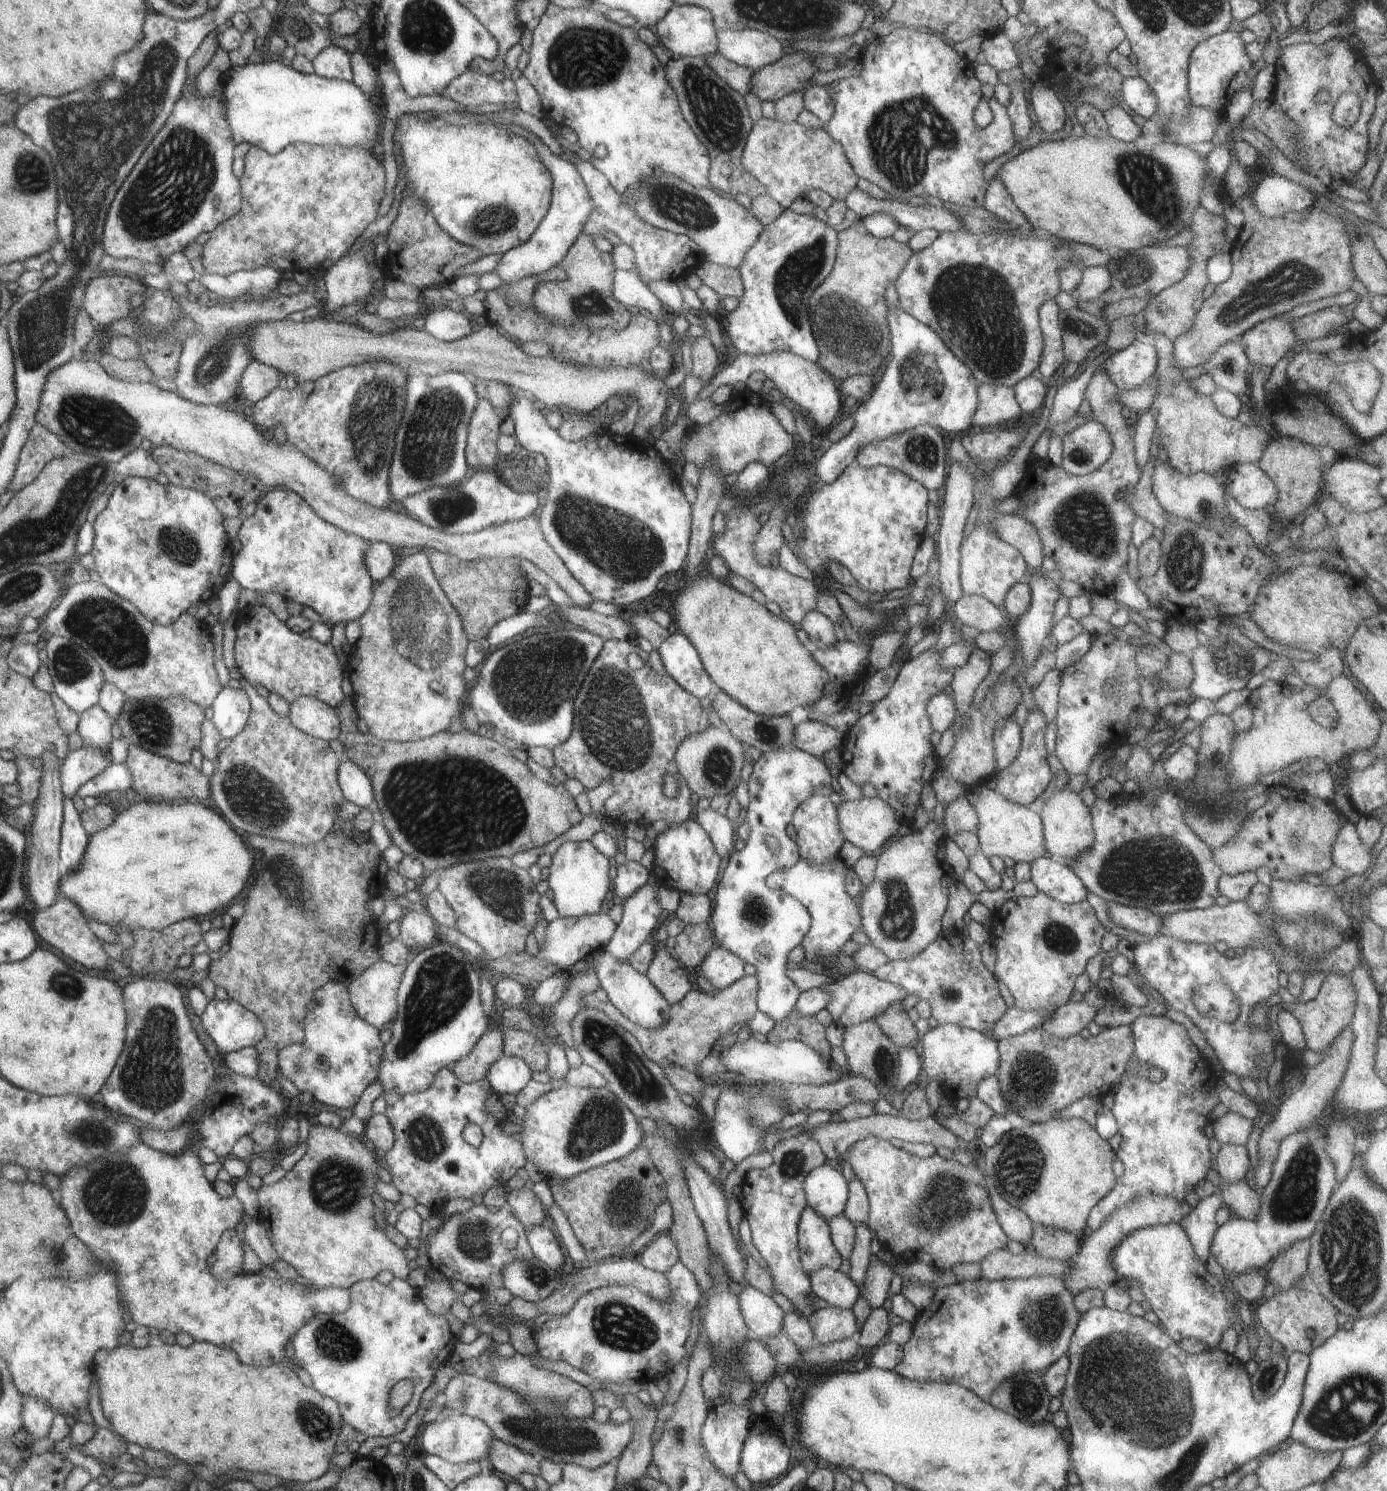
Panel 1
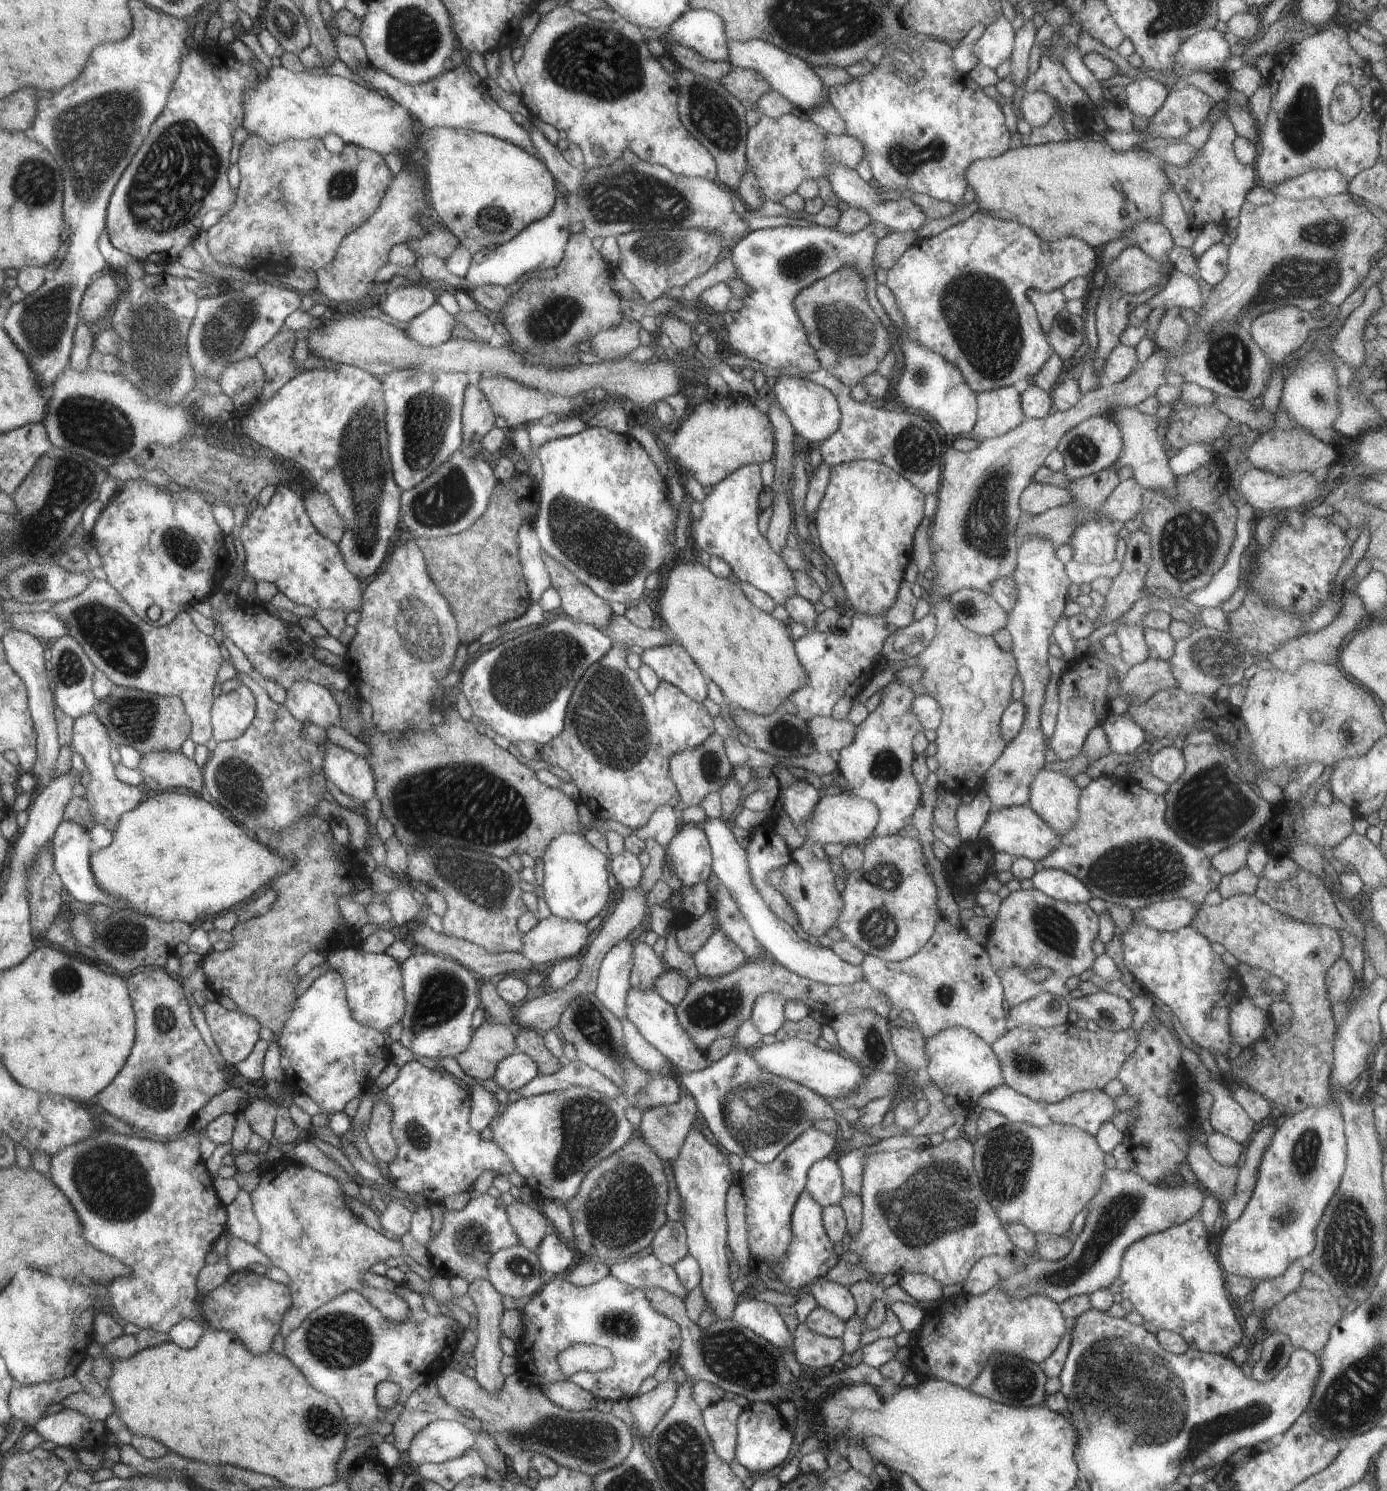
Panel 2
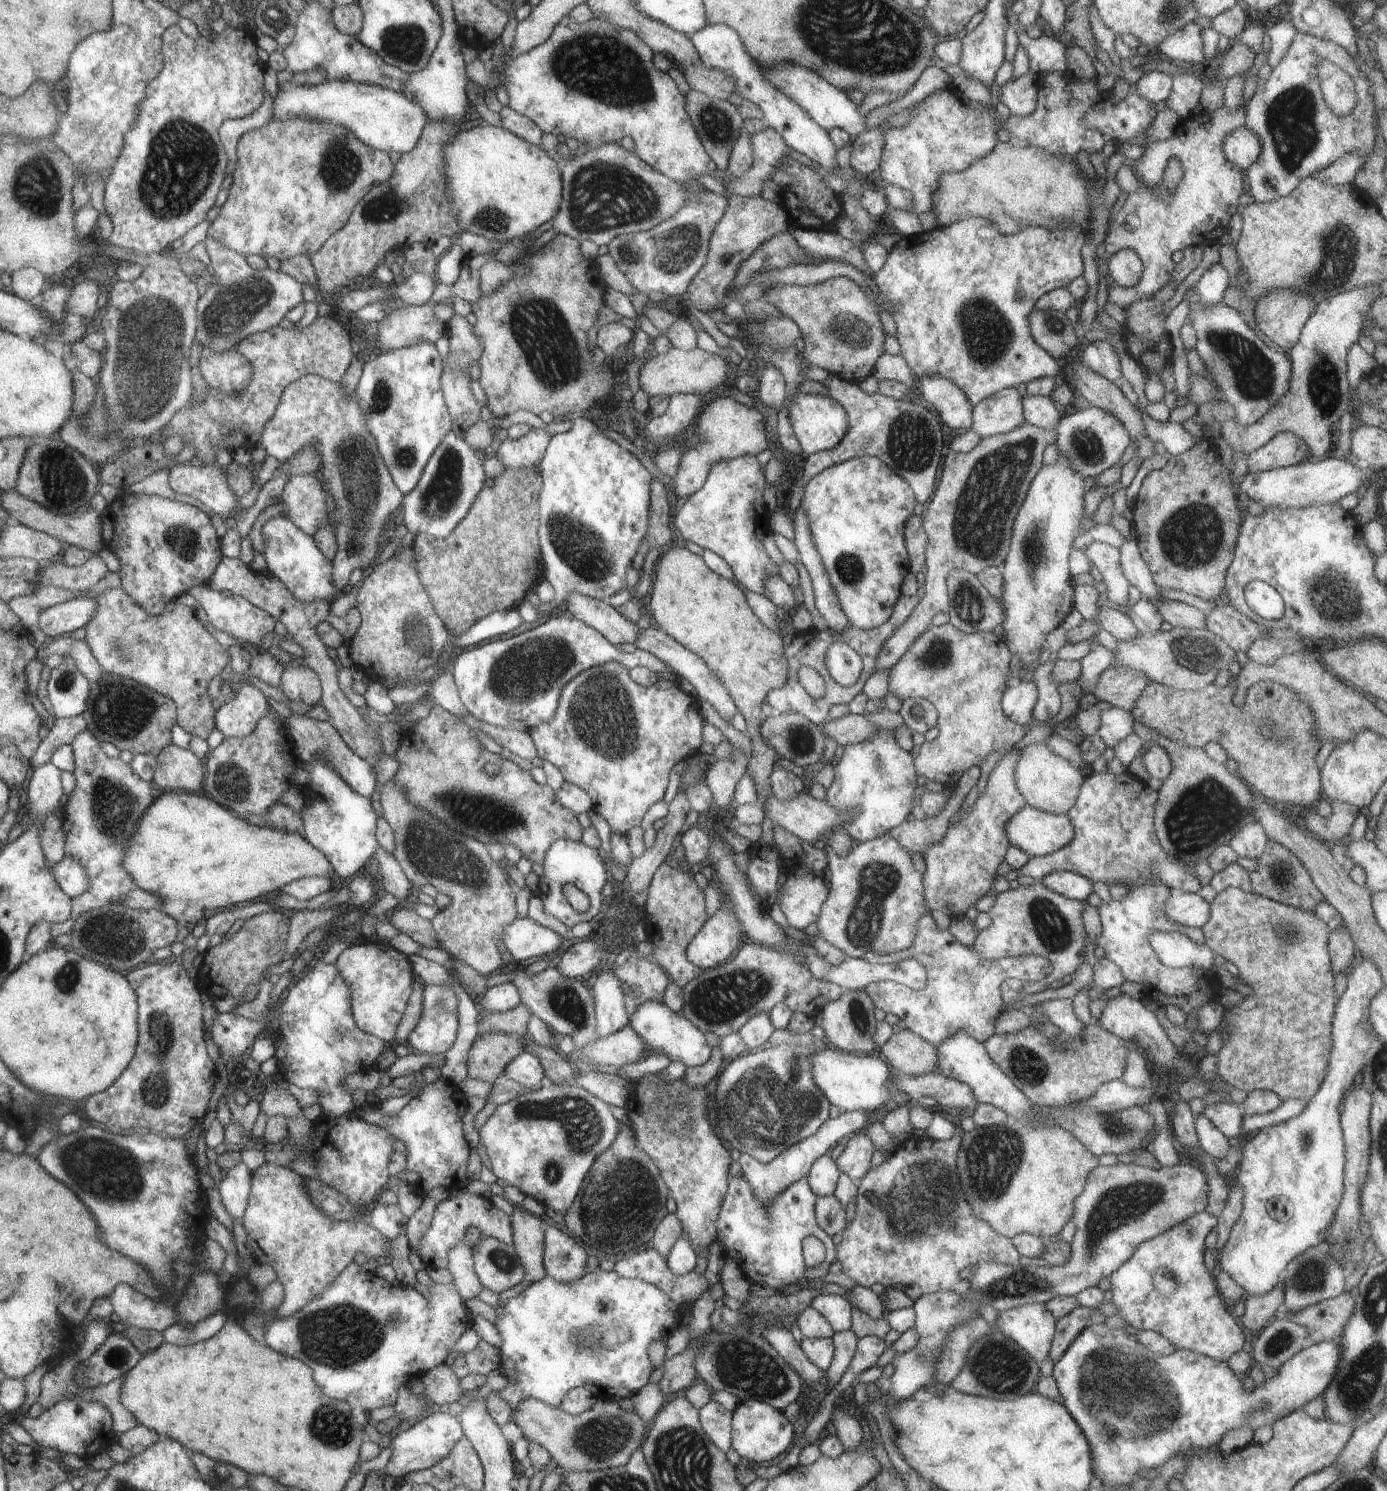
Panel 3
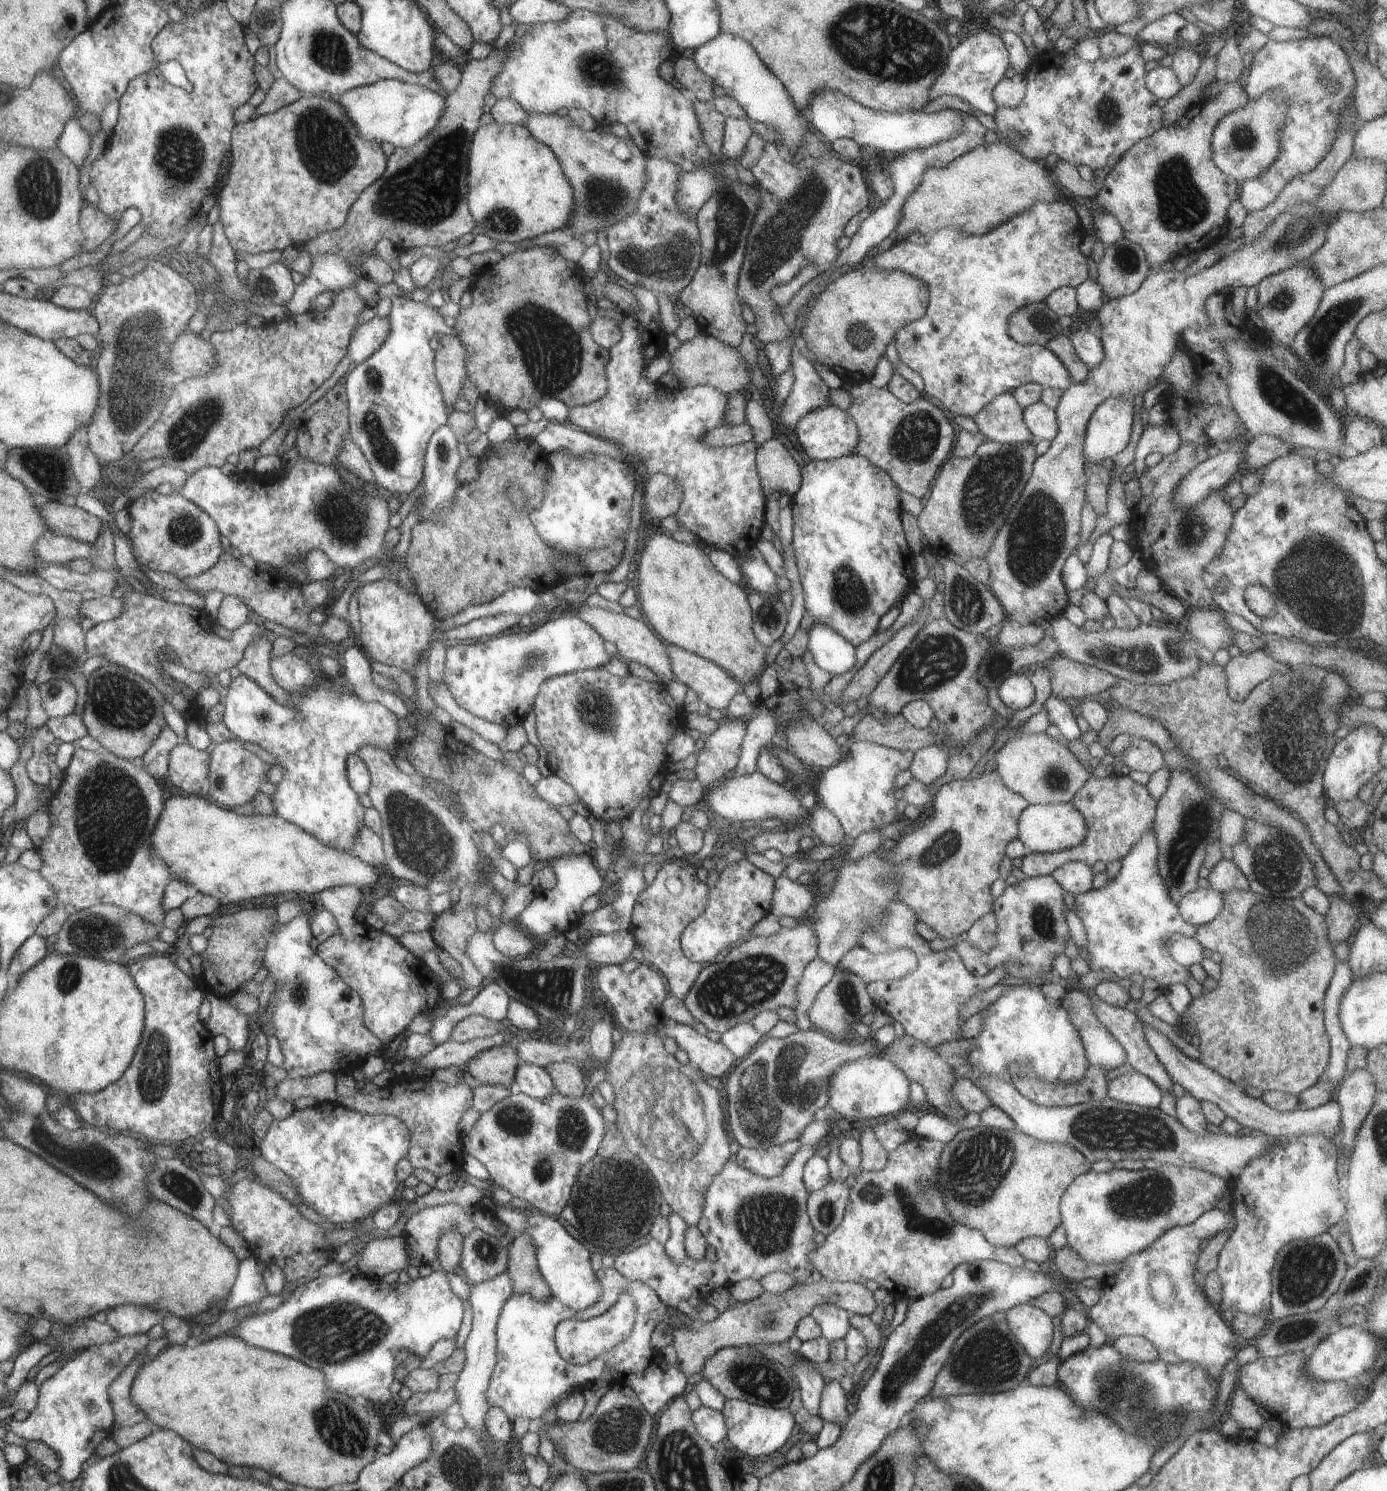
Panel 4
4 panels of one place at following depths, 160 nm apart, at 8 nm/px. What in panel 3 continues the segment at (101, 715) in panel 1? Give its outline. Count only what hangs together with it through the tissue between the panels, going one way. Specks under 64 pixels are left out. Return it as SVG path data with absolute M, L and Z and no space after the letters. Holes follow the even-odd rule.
M87 728L74 738L70 746L73 750L76 765L73 770L73 774L76 777L76 787L68 795L65 817L62 821L65 834L65 856L72 855L86 867L89 873L90 888L88 892L72 899L73 914L66 922L51 923L54 939L60 934L70 935L75 920L82 913L92 909L99 909L104 905L117 904L118 899L125 899L126 895L137 890L136 882L134 882L128 870L124 868L124 858L126 850L128 850L128 844L130 844L130 838L136 833L136 828L140 826L142 816L152 806L158 793L154 784L142 780L128 763L124 764L122 759L118 757L108 758L108 755L102 752L98 737L94 736L94 733Z

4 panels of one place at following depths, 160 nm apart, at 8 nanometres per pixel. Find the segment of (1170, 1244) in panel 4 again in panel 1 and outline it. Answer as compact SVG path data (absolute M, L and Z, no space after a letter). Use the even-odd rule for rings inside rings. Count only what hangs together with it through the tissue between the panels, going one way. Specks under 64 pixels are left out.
M1180 1223L1149 1226L1127 1234L1114 1248L1111 1263L1118 1278L1132 1278L1142 1284L1140 1288L1145 1299L1151 1304L1152 1311L1160 1319L1160 1326L1175 1343L1184 1339L1198 1339L1207 1348L1217 1348L1222 1333L1238 1322L1236 1306L1232 1306L1225 1297L1226 1283L1216 1280L1216 1277L1208 1272L1207 1266L1198 1258Z

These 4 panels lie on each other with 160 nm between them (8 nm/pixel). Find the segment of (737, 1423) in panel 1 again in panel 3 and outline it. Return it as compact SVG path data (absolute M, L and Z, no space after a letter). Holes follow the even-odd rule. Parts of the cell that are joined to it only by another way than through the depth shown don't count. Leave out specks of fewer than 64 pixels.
M711 1400L700 1409L700 1419L704 1432L709 1436L709 1439L725 1453L730 1450L733 1411Z

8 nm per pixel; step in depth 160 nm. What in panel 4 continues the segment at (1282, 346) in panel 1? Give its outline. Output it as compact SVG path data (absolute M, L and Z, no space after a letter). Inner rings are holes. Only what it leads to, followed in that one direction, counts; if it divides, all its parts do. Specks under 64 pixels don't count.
M1295 265L1289 269L1263 278L1256 286L1257 309L1266 330L1276 343L1290 348L1294 337L1310 322L1317 311L1325 286L1309 265Z

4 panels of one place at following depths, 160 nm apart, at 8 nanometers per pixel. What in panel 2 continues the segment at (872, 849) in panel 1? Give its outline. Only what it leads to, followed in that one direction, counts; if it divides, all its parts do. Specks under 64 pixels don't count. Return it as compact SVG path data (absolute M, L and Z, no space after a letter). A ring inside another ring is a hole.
M849 792L838 795L823 794L815 805L813 815L805 822L802 831L804 838L825 845L829 842L847 845L863 846L866 839L873 836L874 829L879 821L878 807L868 799L863 799Z

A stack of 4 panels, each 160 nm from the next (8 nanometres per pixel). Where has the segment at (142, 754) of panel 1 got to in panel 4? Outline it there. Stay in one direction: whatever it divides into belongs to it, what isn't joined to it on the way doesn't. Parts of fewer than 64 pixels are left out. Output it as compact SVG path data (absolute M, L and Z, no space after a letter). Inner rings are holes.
M190 743L176 745L169 754L165 778L178 793L200 794L200 782L208 776L208 750L195 749Z

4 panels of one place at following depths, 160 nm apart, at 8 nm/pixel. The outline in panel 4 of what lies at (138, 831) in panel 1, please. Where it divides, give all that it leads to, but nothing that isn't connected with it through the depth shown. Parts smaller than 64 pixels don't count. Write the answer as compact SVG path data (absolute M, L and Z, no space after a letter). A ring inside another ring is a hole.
M178 792L167 794L165 808L161 812L160 819L157 820L157 826L153 832L152 846L153 852L168 865L171 880L181 880L197 890L197 893L191 899L186 900L186 902L180 906L180 910L186 918L185 921L188 922L194 918L198 918L198 916L216 915L217 908L221 904L242 904L242 902L248 902L248 900L256 901L256 898L263 897L275 902L276 894L304 894L304 892L306 892L306 894L319 894L326 889L346 885L358 885L361 891L362 886L366 885L374 889L374 882L376 882L376 878L378 878L379 871L376 867L366 864L362 859L350 853L324 844L324 842L319 841L314 835L307 833L305 829L298 828L297 825L292 824L290 821L285 821L282 817L268 815L238 816L236 810L234 812L232 812L232 810L224 810L224 807L220 808L220 806L216 806L214 802L208 802L208 799L204 800L204 798L200 798L200 794L188 795Z

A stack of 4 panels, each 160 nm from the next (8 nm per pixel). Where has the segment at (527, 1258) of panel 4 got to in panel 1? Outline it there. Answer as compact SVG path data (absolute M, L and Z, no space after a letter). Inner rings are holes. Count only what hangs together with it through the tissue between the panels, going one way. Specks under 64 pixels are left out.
M526 1187L506 1192L506 1206L523 1222L526 1230L542 1226L546 1214L542 1201Z

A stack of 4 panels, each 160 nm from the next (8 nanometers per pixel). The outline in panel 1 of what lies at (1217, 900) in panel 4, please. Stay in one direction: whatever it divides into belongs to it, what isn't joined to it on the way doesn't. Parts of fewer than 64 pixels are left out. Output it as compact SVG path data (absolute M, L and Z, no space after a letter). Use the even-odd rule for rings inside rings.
M1107 903L1110 920L1126 930L1150 937L1158 934L1164 916L1153 913L1148 909L1124 906L1118 903Z

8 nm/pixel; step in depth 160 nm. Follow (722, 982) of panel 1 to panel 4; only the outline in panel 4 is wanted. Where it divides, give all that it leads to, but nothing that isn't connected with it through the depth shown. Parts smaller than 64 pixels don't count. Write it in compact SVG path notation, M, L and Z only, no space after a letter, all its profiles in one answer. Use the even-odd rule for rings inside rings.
M748 860L728 865L719 875L716 886L709 889L706 910L682 931L680 942L686 958L709 965L716 961L718 954L723 954L722 950L730 949L732 944L744 942L754 924L771 912L774 887L775 878Z

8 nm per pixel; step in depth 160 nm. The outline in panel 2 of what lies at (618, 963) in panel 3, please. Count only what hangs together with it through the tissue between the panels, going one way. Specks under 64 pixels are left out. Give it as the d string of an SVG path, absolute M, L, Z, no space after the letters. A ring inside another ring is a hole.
M639 940L633 946L633 970L630 981L639 989L653 989L656 979L667 971L667 964L656 955L650 945Z

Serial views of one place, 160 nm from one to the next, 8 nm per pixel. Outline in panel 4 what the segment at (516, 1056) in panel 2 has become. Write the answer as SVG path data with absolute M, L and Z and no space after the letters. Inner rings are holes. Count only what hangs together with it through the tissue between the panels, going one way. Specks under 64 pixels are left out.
M522 1063L518 1067L513 1086L515 1087L514 1091L537 1099L546 1098L548 1095L557 1092L546 1069L532 1063Z

